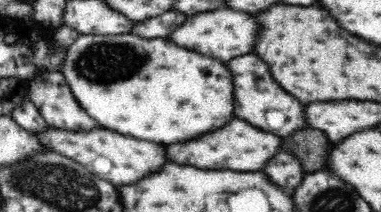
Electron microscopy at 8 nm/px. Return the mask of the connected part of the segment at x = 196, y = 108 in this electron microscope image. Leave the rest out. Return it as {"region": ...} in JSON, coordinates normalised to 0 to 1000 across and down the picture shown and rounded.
{"region":[[[307,160],[307,170],[207,170],[197,189],[192,217],[176,226],[176,283],[171,283],[171,321],[165,321],[165,358],[181,387],[181,406],[192,415],[192,453],[197,472],[218,500],[218,519],[255,566],[255,585],[265,585],[265,604],[276,594],[276,613],[302,613],[365,660],[396,660],[412,679],[480,679],[512,651],[528,651],[538,632],[554,632],[585,594],[596,594],[612,557],[617,557],[617,500],[622,500],[622,443],[617,443],[617,377],[612,377],[612,340],[596,311],[596,292],[507,245],[496,226],[465,217],[454,189],[444,179],[370,179],[360,160]]]}

